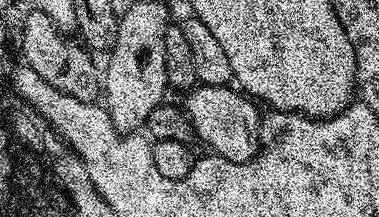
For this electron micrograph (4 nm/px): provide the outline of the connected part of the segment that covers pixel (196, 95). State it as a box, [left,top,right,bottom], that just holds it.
[183,84,261,164]

